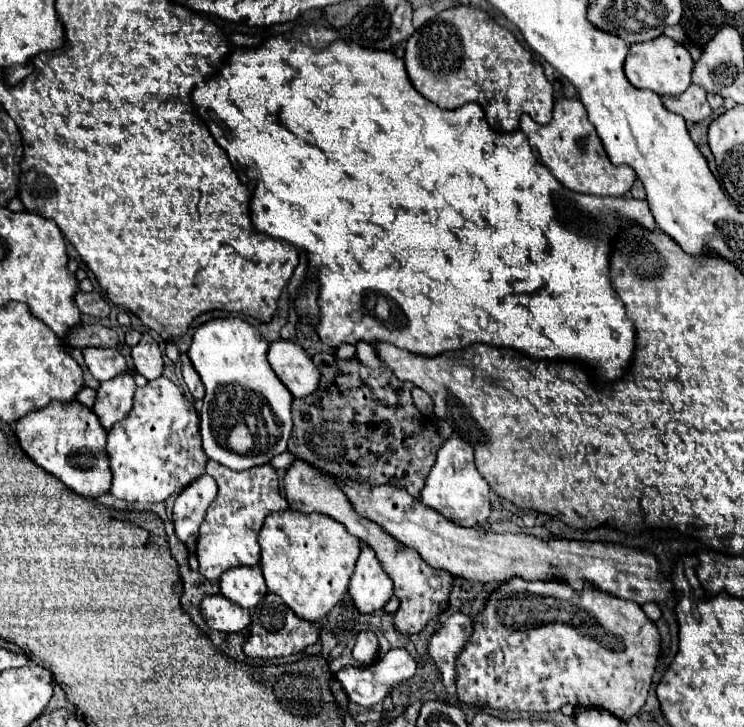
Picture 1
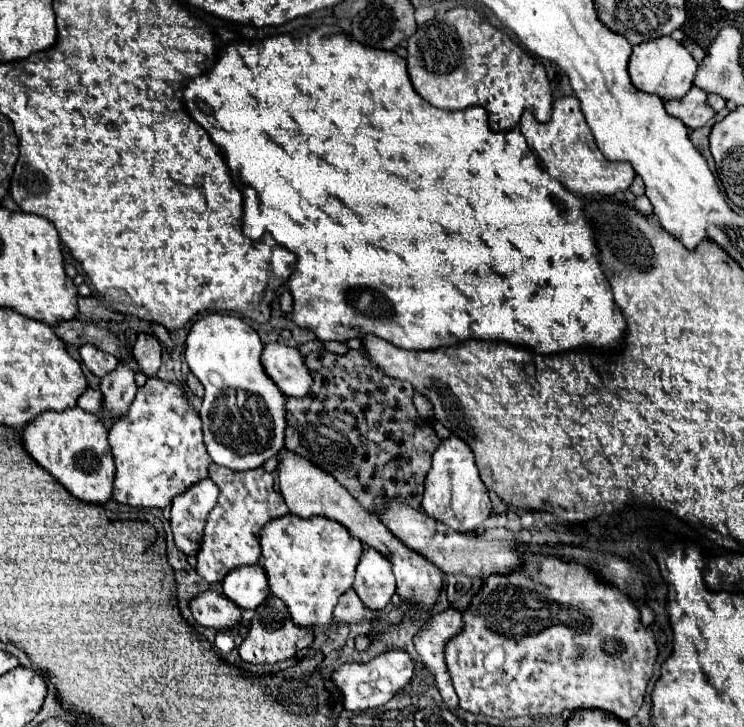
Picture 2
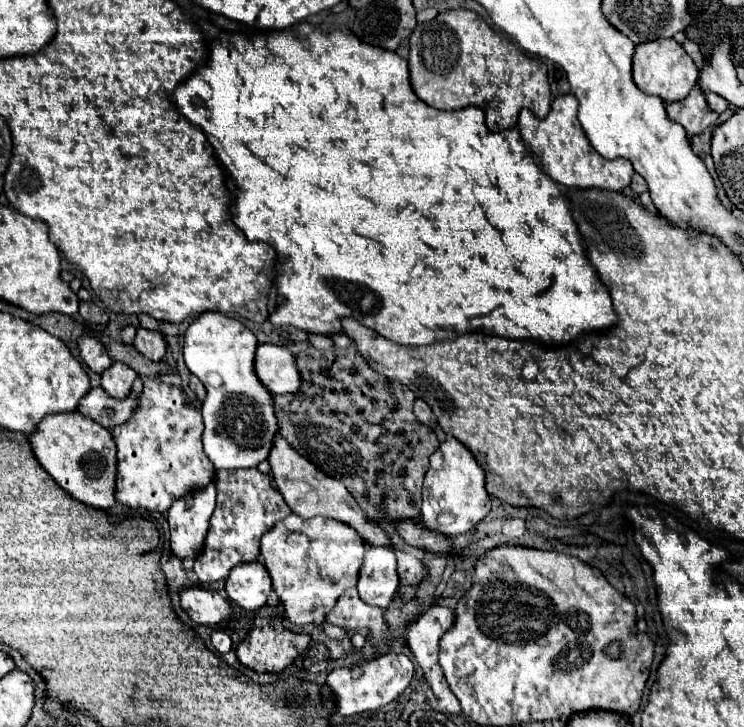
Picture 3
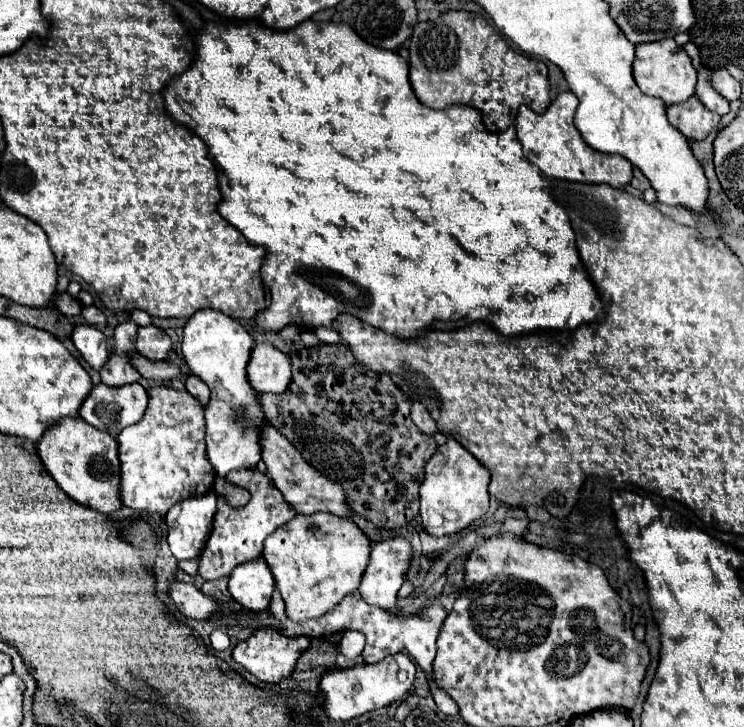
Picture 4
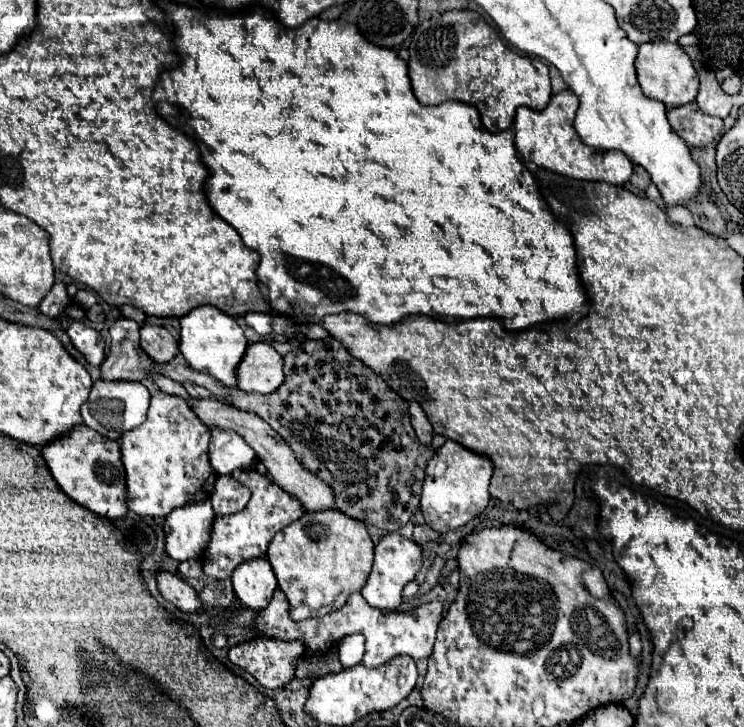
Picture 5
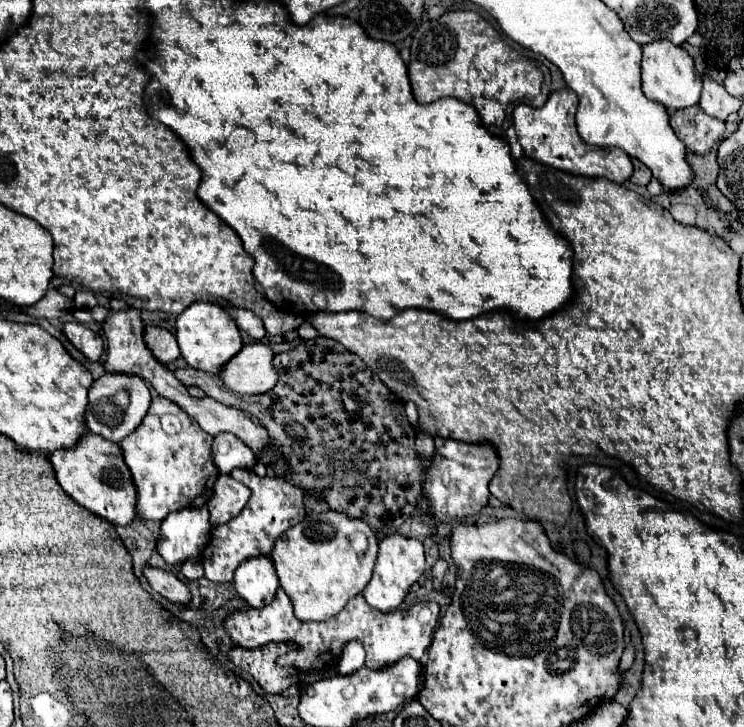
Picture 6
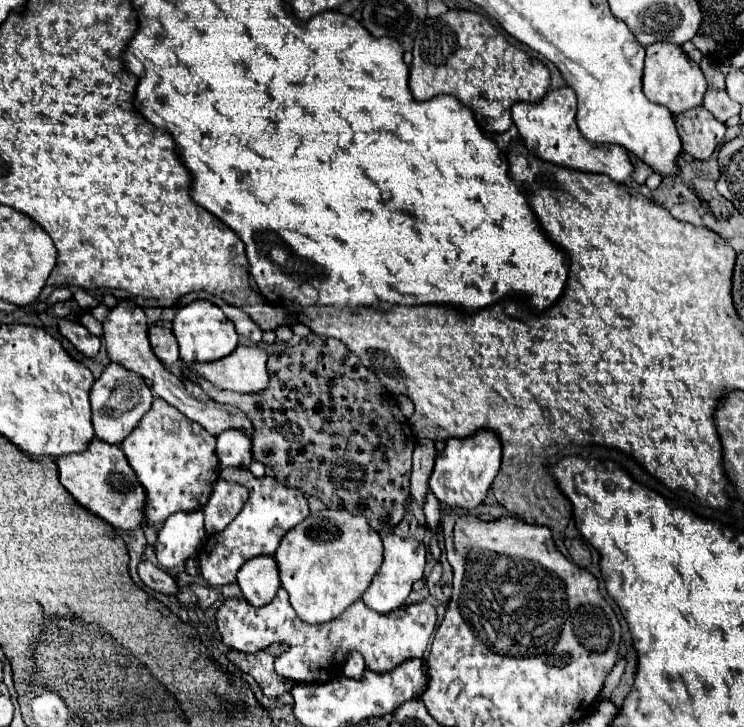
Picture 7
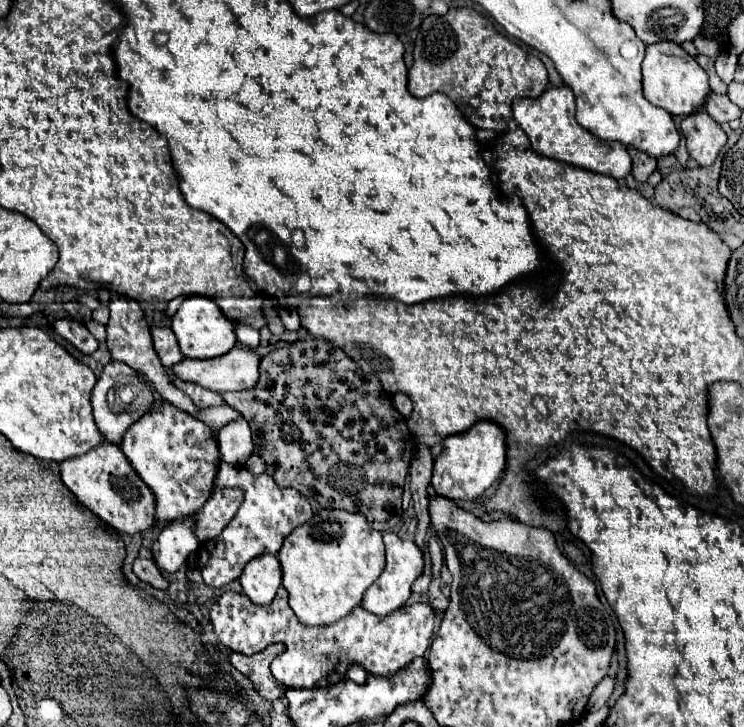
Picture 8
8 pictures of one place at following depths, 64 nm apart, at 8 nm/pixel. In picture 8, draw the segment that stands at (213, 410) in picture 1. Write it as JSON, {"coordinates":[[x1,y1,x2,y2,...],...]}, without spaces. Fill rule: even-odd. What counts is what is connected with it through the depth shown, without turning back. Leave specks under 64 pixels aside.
{"coordinates":[[188,296,172,316,172,330,186,358,216,358,234,348,236,336,232,322,222,314,214,300,204,296],[241,416,227,424,217,434,218,450,222,462,244,466,254,452,254,441,248,422]]}

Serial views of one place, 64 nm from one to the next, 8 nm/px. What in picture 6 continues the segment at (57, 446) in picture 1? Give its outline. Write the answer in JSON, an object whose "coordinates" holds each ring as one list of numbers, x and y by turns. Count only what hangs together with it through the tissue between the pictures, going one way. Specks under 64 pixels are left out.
{"coordinates":[[88,432,76,448,52,452,50,462,64,492,72,496,80,506,88,508,114,526,128,526,136,518,138,492,118,444]]}

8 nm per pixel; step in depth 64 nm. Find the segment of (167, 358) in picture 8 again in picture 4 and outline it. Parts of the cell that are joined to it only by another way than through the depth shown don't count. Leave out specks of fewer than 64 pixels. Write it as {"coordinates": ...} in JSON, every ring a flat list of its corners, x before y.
{"coordinates":[[144,326,138,328,136,350,148,360,166,360,172,350,172,340,164,330,156,326]]}

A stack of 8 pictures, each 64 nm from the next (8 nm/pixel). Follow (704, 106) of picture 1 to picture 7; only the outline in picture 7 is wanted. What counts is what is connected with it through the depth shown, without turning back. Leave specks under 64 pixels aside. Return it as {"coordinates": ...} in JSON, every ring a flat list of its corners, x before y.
{"coordinates":[[702,106,678,114,676,128,682,138,684,152,696,160,708,160,714,150,726,142,726,126,712,118]]}

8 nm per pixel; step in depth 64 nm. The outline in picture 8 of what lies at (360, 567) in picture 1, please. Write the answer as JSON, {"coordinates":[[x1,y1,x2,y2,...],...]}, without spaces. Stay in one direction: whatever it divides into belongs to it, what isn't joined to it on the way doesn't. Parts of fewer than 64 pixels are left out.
{"coordinates":[[384,532,384,544,386,544,386,568,378,576,378,580,364,592,364,600,362,600,362,608,376,616,386,616,402,608,410,596,412,582,422,574,422,568,424,568,422,552,420,548,416,548,414,542,402,540,394,532]]}

